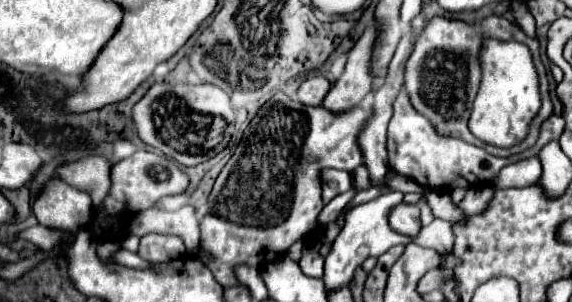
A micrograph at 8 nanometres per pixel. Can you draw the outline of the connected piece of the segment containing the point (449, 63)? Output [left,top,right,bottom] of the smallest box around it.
[406,16,554,158]

